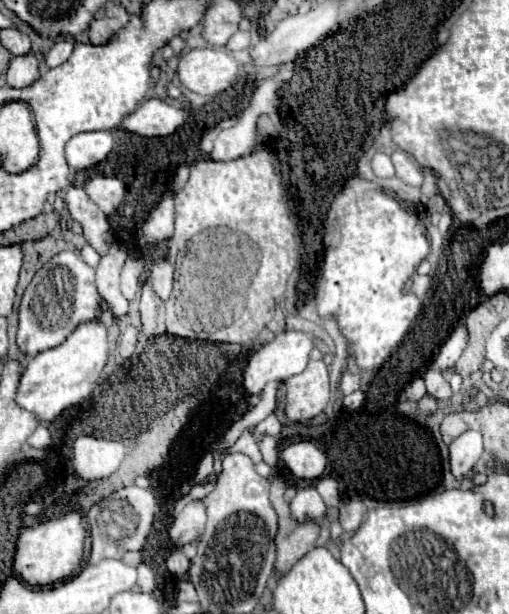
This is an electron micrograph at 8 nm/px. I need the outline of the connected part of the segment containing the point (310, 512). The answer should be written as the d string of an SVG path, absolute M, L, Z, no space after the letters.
M310 485L296 493L290 503L290 511L294 519L322 519L326 513L326 505L316 487Z

